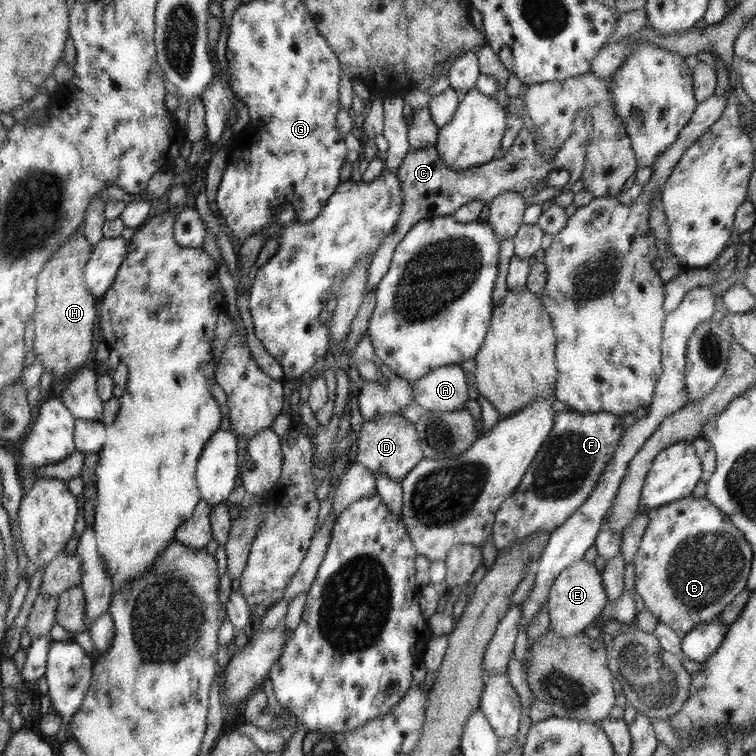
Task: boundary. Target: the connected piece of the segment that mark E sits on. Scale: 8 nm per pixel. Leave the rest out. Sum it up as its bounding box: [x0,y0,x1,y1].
[547,560,608,638]

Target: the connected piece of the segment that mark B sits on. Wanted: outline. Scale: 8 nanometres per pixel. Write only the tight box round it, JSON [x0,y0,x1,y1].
[633,497,753,637]

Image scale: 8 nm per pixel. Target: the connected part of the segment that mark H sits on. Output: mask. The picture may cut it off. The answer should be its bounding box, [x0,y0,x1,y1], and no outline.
[33,230,98,382]

